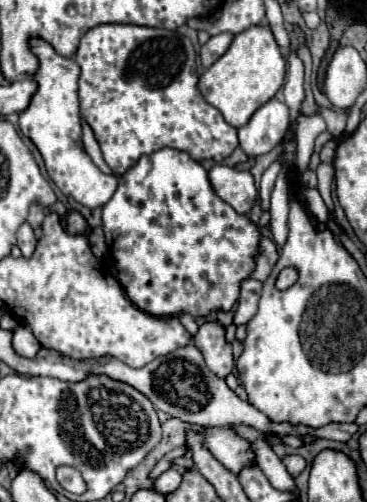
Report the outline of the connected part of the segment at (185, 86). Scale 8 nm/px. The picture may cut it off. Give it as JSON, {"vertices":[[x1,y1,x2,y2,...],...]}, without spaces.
{"vertices":[[129,23,99,25,81,37,75,61,81,67,81,117,91,125,105,163,115,175,129,171,141,155,155,153,163,147,185,151,195,161,211,159,215,163,221,163,237,147,237,129,227,125,221,111,209,105,197,87,199,75,195,71,195,49,181,33]]}

